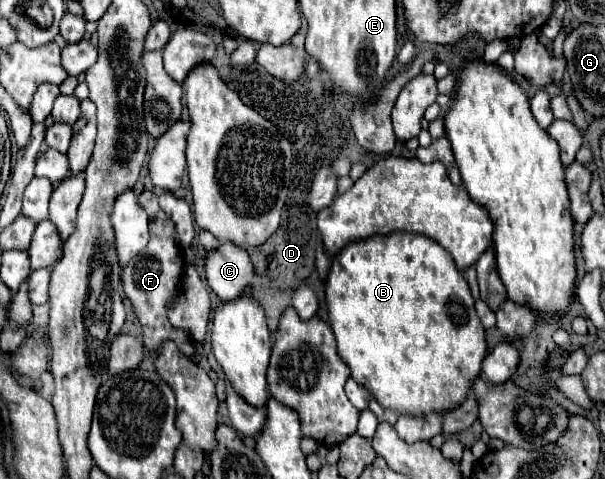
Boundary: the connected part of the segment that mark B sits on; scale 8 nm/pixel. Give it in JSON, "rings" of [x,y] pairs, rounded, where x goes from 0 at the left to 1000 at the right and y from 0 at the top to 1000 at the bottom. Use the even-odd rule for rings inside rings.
{"rings":[[[650,482],[643,491],[617,491],[597,503],[580,503],[574,507],[557,532],[547,537],[547,557],[537,578],[537,628],[540,628],[540,658],[544,658],[544,678],[550,687],[554,712],[557,712],[557,737],[570,754],[570,762],[580,775],[580,787],[607,808],[620,833],[626,837],[630,850],[650,854],[656,862],[732,862],[739,854],[749,854],[755,841],[765,841],[785,787],[795,775],[795,754],[805,741],[805,712],[802,712],[802,687],[785,653],[782,641],[782,620],[775,608],[775,595],[762,566],[752,557],[745,532],[716,499],[693,491],[693,486],[673,486],[673,482]]]}

